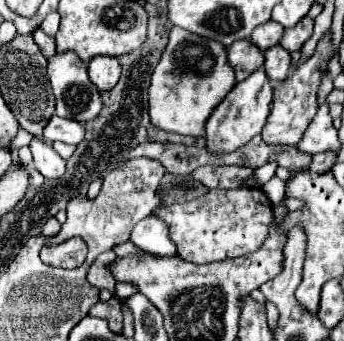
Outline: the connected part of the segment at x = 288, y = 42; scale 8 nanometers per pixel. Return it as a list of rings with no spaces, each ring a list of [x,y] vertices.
[[[304,16],[296,26],[284,30],[284,36],[282,36],[280,44],[282,44],[288,52],[300,50],[302,44],[312,36],[312,28],[314,28],[314,20],[312,20],[310,16]]]

